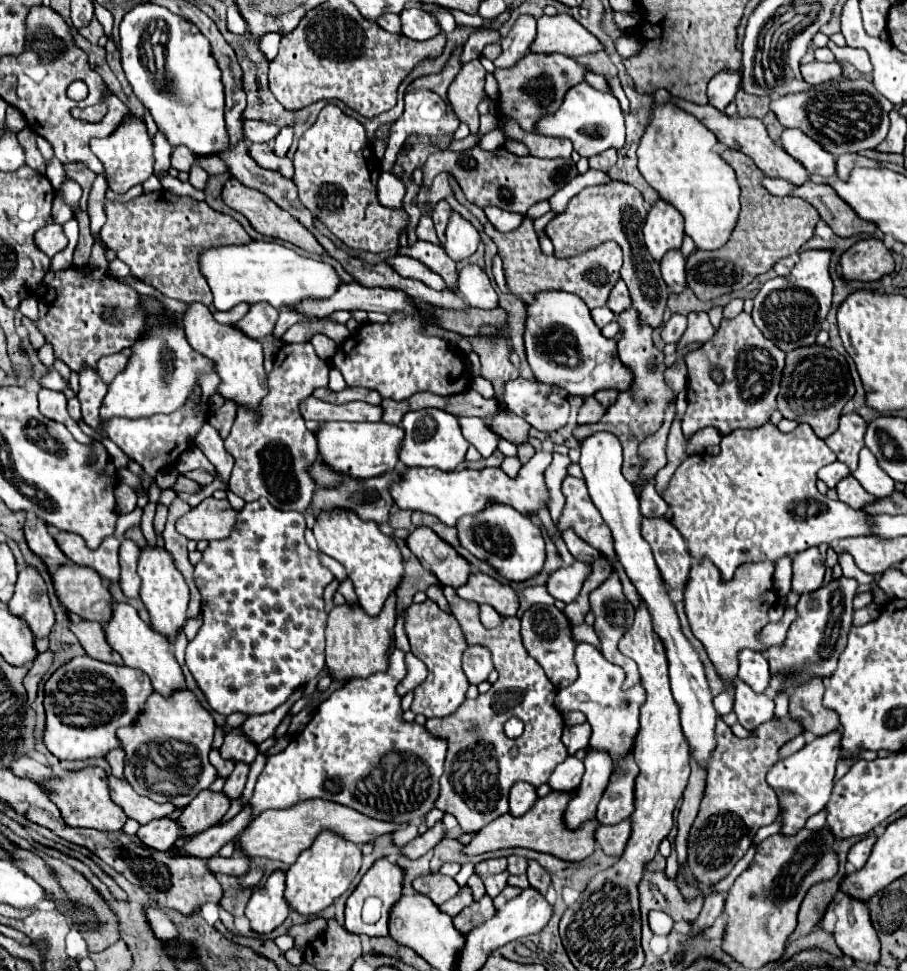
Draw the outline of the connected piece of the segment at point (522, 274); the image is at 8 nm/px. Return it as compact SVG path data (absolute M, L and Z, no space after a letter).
M448 174L450 185L455 193L455 198L465 206L473 216L475 216L484 226L484 232L494 241L498 247L498 253L504 259L504 273L506 273L506 285L514 295L522 295L522 293L530 293L536 295L538 291L566 291L566 293L574 293L578 297L584 299L584 303L594 309L594 307L604 307L608 301L608 293L612 291L614 283L620 277L620 267L622 267L622 251L620 245L616 241L606 241L600 243L598 247L584 251L580 255L574 257L566 257L566 259L558 259L554 255L544 255L540 251L538 245L538 237L536 231L532 227L532 219L524 217L522 225L510 233L500 233L488 221L483 209L472 205L465 198L460 186L455 178Z

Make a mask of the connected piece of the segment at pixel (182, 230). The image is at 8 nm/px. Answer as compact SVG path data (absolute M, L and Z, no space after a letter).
M142 193L140 197L134 197L132 201L120 203L120 201L108 201L106 207L106 225L102 227L102 239L108 247L112 247L120 261L124 261L132 275L158 291L162 291L166 297L184 301L184 303L212 303L212 293L208 283L204 281L200 269L198 269L198 257L204 249L218 247L218 245L246 245L252 239L242 229L242 225L232 219L230 215L222 215L214 209L210 209L204 201L194 201L192 197L174 197L170 193Z

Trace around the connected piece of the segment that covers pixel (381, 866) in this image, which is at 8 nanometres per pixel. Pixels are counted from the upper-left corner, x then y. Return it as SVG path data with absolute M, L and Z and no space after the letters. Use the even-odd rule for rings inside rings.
M388 859L376 861L346 901L344 927L356 935L364 933L368 937L386 937L388 935L388 913L394 907L394 903L402 897L402 877L404 877L404 871L398 865L390 863ZM368 897L378 897L384 903L382 919L374 925L362 923L362 917L360 917L362 905Z

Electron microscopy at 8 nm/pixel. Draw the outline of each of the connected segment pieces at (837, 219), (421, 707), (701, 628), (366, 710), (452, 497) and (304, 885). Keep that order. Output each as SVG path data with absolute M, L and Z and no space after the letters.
M808 181L802 187L794 189L790 195L802 197L810 205L814 205L818 209L820 217L824 219L824 223L838 237L852 237L852 235L858 235L858 233L874 233L876 231L874 223L858 219L854 209L850 209L850 205L846 205L838 197L838 193L834 193L834 189L826 183L816 185L816 183Z
M428 599L426 603L412 605L406 611L404 629L406 629L406 637L410 641L412 653L420 661L424 661L428 667L426 681L414 691L414 701L412 701L410 711L414 715L424 715L426 719L452 715L466 699L466 689L468 689L468 681L462 673L462 665L460 665L462 653L466 651L466 639L462 637L458 621L454 619L454 615L444 613L434 601Z
M704 561L700 565L692 565L690 581L684 591L684 605L690 629L696 639L704 645L710 661L716 667L716 673L724 683L734 685L736 669L738 669L738 651L754 649L766 651L766 647L758 641L762 627L768 625L768 611L776 605L778 595L774 595L774 561L750 563L742 565L730 583L720 581L718 569Z
M396 649L390 655L388 671L374 673L368 679L350 679L338 687L330 699L316 709L304 731L294 735L282 753L268 757L250 799L252 819L266 809L284 809L308 799L326 799L380 821L392 821L398 825L420 823L422 817L434 807L438 797L438 779L444 769L446 741L432 737L426 727L406 723L402 719L400 697L396 693L396 685L402 681L402 677L406 677L406 661L404 653Z
M550 451L536 453L526 465L522 465L516 479L510 479L502 469L462 469L462 471L440 471L434 467L414 467L400 473L400 479L390 487L390 495L400 509L422 511L428 515L438 517L446 525L456 525L462 515L476 515L486 507L488 499L498 503L506 503L516 511L530 515L536 513L540 507L546 507L548 489L544 483L544 471L552 461Z
M330 831L320 833L314 845L308 851L304 851L298 857L298 861L286 871L284 897L290 909L304 917L314 917L320 911L324 911L326 907L330 907L350 887L352 879L358 875L360 861L362 861L362 853L358 845Z

